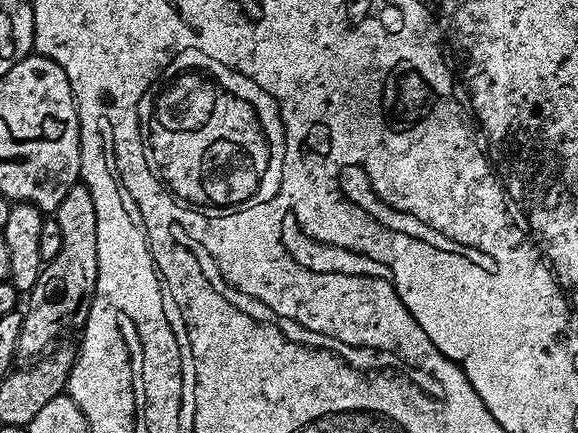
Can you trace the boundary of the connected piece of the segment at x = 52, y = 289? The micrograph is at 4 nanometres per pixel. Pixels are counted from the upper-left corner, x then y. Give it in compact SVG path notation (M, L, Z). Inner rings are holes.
M77 184L72 187L57 206L54 218L62 231L62 250L54 255L52 261L41 267L38 282L34 282L31 292L27 293L28 312L23 313L24 325L16 347L21 357L39 358L63 337L60 336L63 332L68 332L71 328L83 329L92 309L92 300L96 298L97 211L87 185Z

